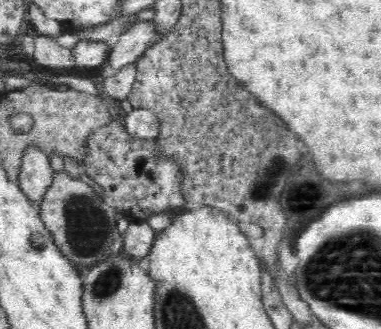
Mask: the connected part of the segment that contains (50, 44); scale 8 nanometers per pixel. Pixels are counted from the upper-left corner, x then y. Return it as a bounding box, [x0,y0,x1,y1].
[31,36,76,69]

